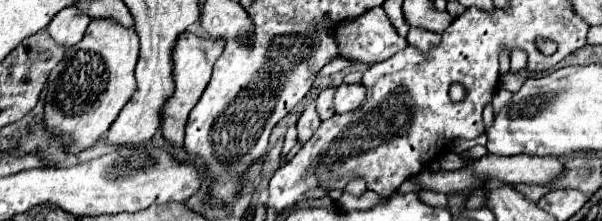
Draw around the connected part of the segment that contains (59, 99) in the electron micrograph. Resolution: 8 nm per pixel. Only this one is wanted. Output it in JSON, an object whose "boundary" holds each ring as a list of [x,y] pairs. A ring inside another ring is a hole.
{"boundary":[[[109,19],[91,21],[85,31],[85,37],[75,47],[65,49],[63,59],[55,65],[55,69],[51,71],[51,75],[47,79],[43,123],[45,123],[47,133],[51,133],[53,137],[61,137],[65,141],[63,149],[67,155],[75,155],[75,153],[95,145],[101,139],[101,135],[109,129],[109,125],[115,121],[119,111],[129,103],[131,95],[135,95],[135,91],[137,91],[137,83],[135,83],[137,57],[139,57],[139,37],[137,37],[135,29],[133,27],[125,29]]]}

